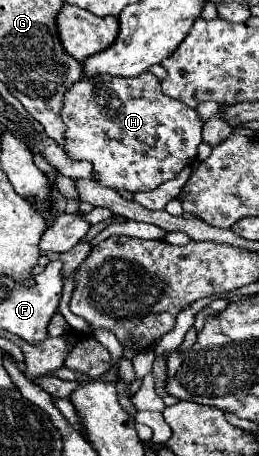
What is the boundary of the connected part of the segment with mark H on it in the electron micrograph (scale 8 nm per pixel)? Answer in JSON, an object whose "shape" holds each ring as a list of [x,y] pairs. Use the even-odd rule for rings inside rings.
{"shape":[[[149,71],[141,73],[141,77],[83,77],[75,81],[63,97],[61,119],[67,125],[67,157],[73,161],[89,161],[93,165],[93,177],[99,185],[129,193],[153,191],[161,183],[175,179],[195,161],[203,129],[201,115],[185,103],[165,97],[165,93],[161,93],[161,81]]]}

